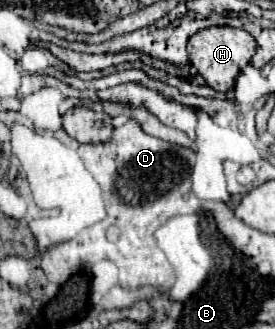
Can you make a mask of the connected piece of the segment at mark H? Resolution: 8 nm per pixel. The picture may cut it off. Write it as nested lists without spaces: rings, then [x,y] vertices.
[[[209,26],[193,34],[187,42],[187,52],[189,52],[189,62],[197,68],[197,72],[205,78],[205,84],[211,86],[217,92],[227,92],[233,88],[237,74],[241,72],[243,66],[247,66],[257,50],[255,38],[245,32],[243,28],[233,28],[233,26]]]

